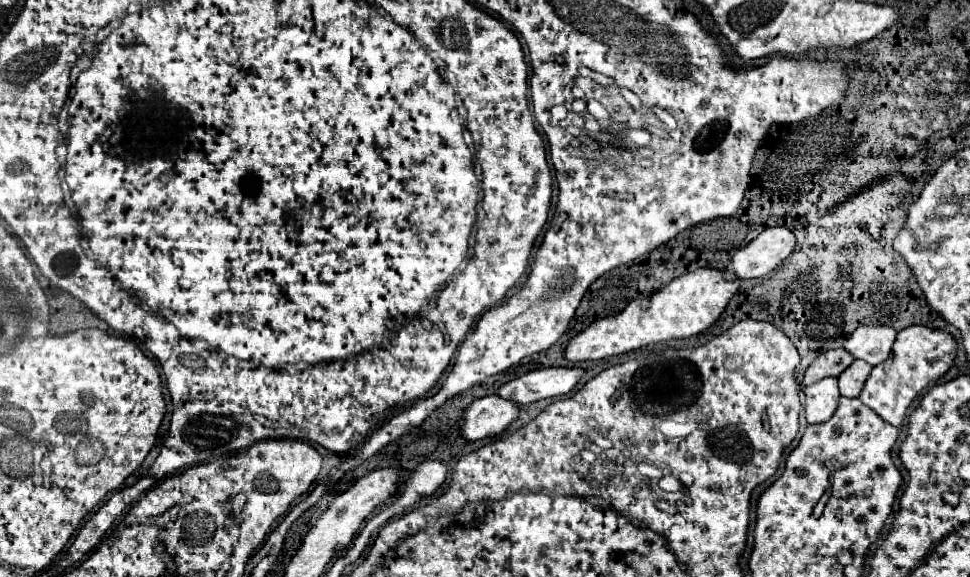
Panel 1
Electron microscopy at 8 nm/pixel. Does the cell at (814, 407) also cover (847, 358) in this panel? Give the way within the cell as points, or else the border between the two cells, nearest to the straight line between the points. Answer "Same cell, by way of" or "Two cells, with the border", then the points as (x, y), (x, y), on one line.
Two cells, with the border (801, 387), (813, 385), (813, 383), (817, 383), (817, 381), (822, 381), (829, 377), (838, 378)

